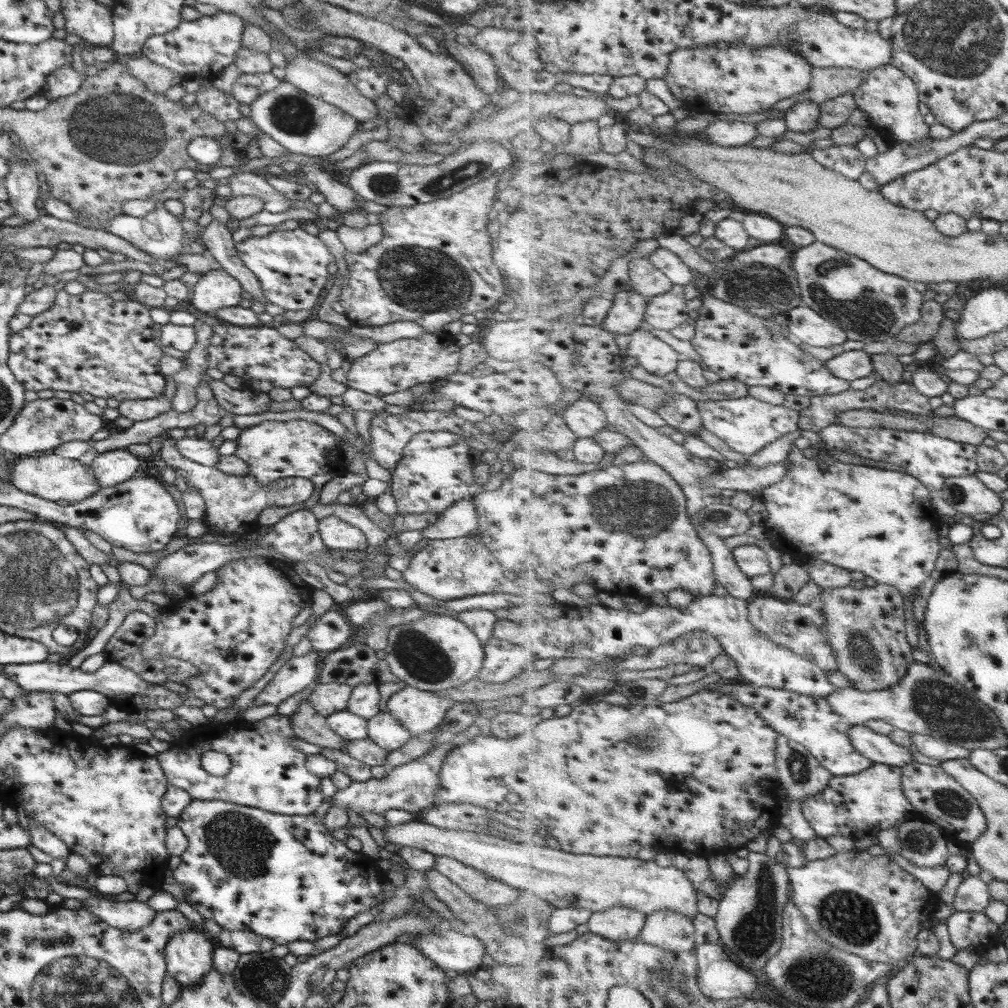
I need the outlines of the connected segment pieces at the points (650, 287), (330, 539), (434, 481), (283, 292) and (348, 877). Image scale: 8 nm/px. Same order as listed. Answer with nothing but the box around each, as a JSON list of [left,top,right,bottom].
[[627,258,674,301],[318,516,368,551],[391,431,482,515],[234,227,334,310],[171,799,387,946]]

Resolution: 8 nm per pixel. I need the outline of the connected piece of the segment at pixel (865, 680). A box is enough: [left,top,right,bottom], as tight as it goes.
[820,584,914,692]

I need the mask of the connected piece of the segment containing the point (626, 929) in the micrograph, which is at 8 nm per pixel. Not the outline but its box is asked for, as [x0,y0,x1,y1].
[588,906,647,940]

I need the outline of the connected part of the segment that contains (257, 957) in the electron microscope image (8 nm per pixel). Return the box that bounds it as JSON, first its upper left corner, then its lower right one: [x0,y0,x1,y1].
[230,953,292,1005]

